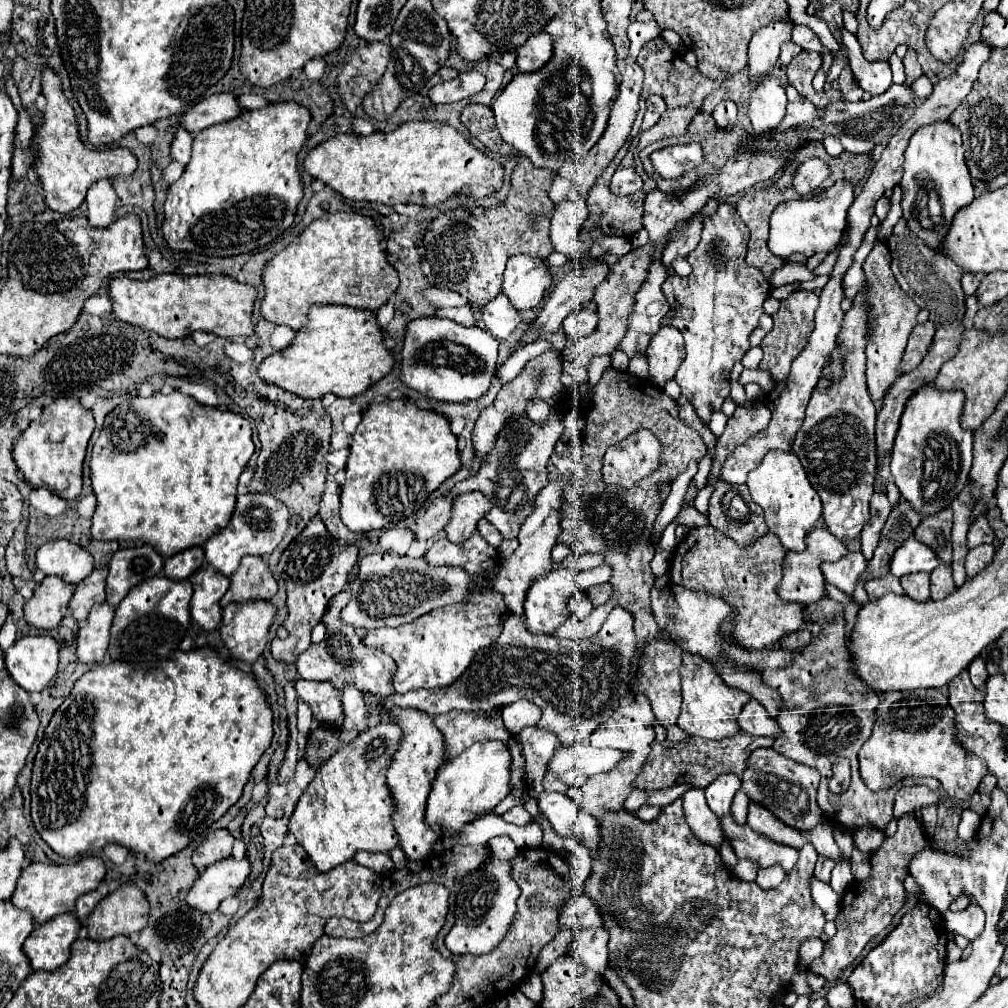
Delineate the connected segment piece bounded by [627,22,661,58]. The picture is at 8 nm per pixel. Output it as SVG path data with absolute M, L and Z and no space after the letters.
M633 22L627 30L629 34L629 40L631 40L631 56L637 58L639 52L643 50L643 44L647 44L649 40L657 38L661 30L653 30L653 22L647 22L647 24L641 24L641 22Z

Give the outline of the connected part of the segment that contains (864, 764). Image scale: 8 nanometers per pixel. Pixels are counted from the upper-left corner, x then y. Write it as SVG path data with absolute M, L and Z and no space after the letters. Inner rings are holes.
M937 688L915 692L881 692L879 708L875 710L875 726L871 738L861 746L859 764L861 778L869 790L887 790L903 778L937 778L951 798L969 798L983 776L987 774L985 760L961 748L957 740L947 696Z

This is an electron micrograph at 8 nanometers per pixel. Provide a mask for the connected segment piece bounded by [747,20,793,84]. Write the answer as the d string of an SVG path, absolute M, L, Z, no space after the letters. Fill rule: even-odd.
M771 22L769 26L757 30L749 42L749 78L751 82L763 80L763 76L771 76L775 62L779 58L779 48L783 42L791 40L793 22Z

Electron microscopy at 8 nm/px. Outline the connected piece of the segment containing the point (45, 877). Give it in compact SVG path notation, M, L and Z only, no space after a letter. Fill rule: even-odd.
M83 858L75 864L41 864L41 862L31 862L19 876L17 888L11 896L11 904L15 908L27 910L33 916L35 924L45 924L47 920L71 912L75 906L75 900L81 894L87 894L91 890L97 890L99 882L105 876L105 866L101 858Z

